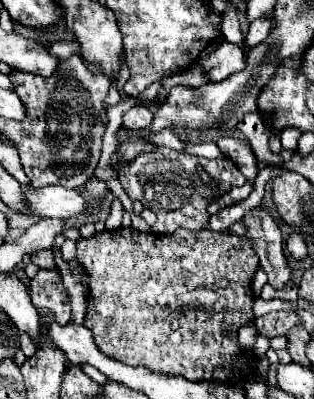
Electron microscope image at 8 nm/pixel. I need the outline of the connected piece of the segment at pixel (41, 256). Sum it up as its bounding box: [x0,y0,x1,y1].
[31,249,57,269]

